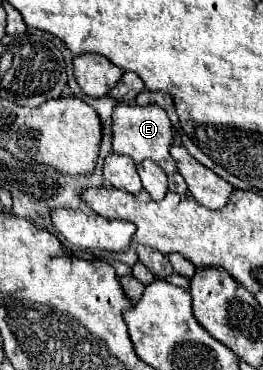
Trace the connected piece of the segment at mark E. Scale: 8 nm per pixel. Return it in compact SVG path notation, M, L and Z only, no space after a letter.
M119 104L115 108L113 112L113 152L133 158L135 164L141 164L143 160L149 158L155 164L159 164L165 170L165 174L175 174L177 166L169 154L171 146L173 146L173 124L161 106L139 108L139 106Z

